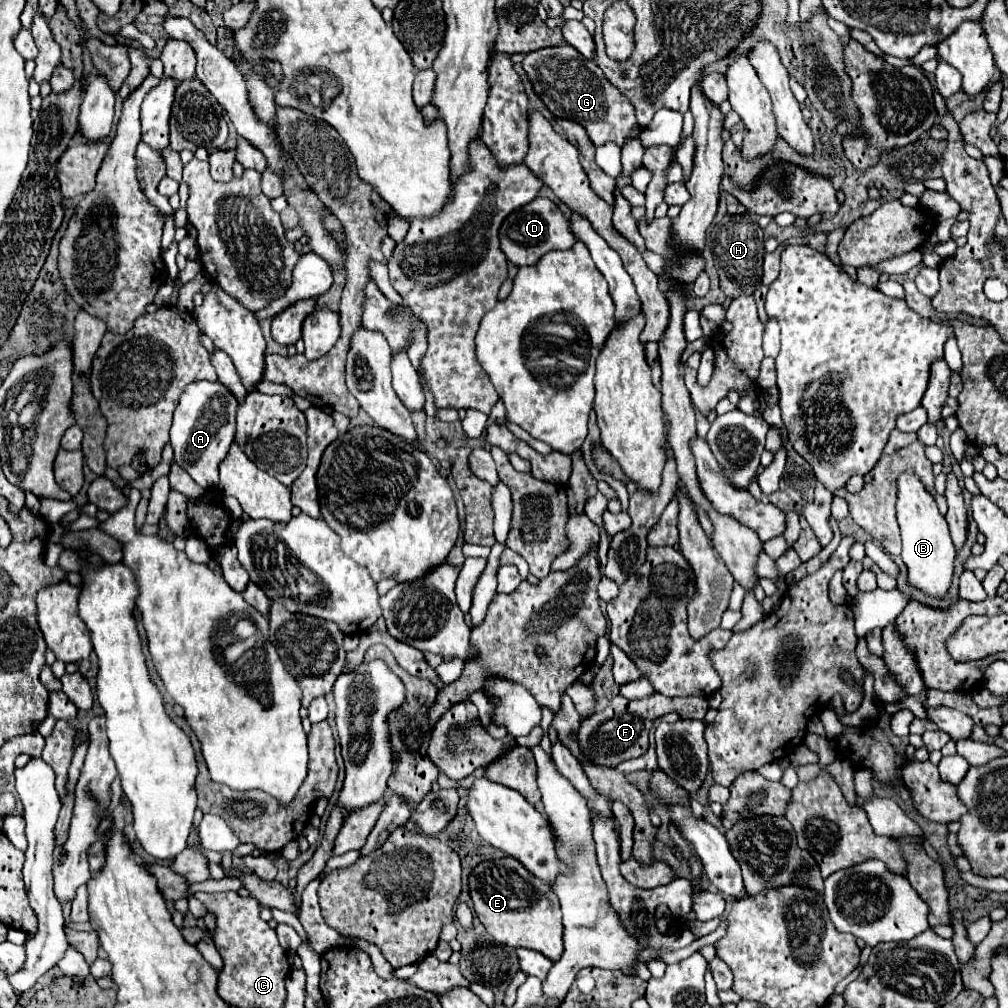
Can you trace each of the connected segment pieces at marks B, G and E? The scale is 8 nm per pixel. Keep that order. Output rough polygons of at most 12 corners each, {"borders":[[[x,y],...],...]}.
{"borders":[[[915,473],[897,477],[909,581],[943,597],[955,545]],[[571,45],[527,53],[523,69],[557,119],[593,145],[641,127],[623,97]],[[513,857],[467,879],[489,935],[557,961],[559,901]]]}

